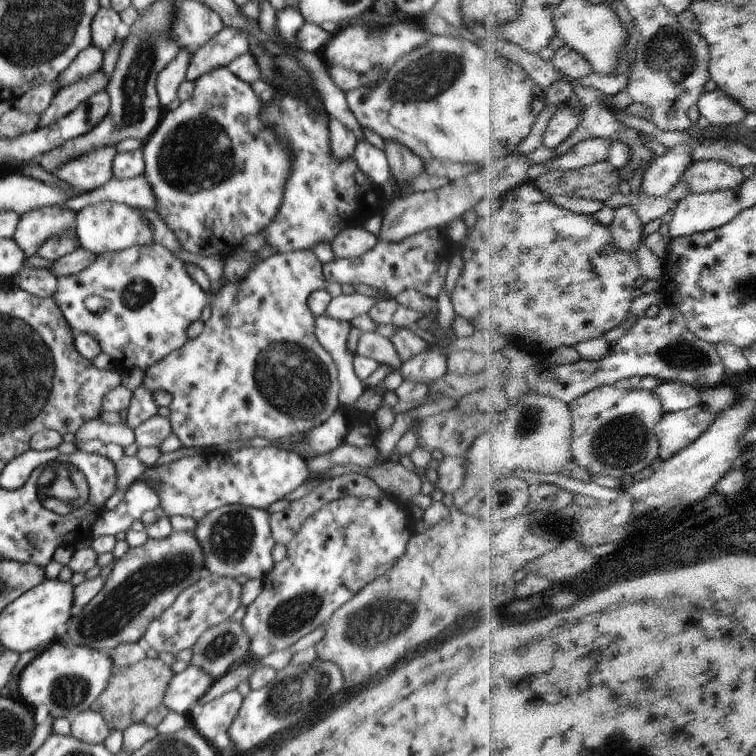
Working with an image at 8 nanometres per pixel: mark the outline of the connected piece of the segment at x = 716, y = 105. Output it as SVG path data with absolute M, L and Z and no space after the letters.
M716 86L704 92L698 106L701 116L708 118L717 127L740 125L750 114L750 110L739 100Z

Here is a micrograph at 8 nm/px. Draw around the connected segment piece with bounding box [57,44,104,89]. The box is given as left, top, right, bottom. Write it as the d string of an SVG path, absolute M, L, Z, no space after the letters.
M94 45L85 48L79 55L70 63L68 68L65 68L57 78L57 86L60 89L70 86L80 79L92 76L92 73L102 69L102 58L104 53Z

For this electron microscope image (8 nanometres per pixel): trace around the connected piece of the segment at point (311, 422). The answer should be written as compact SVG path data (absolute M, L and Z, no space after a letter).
M312 249L301 251L290 251L268 256L261 260L238 285L226 283L216 300L210 302L212 315L204 323L204 330L196 338L188 340L181 349L176 349L167 354L158 363L152 364L145 370L143 379L139 386L149 391L166 391L171 394L172 402L169 404L171 429L176 434L182 447L200 446L212 447L213 445L226 444L232 440L252 440L252 438L264 438L264 440L279 441L290 439L294 435L304 435L314 427L326 422L336 411L340 410L339 394L339 369L332 355L320 344L315 333L315 318L309 309L308 297L318 289L326 287L323 275L323 264L316 257Z

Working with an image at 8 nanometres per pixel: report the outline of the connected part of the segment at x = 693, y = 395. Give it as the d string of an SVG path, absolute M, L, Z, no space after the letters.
M664 382L652 392L661 398L665 414L702 405L701 392L692 385Z

